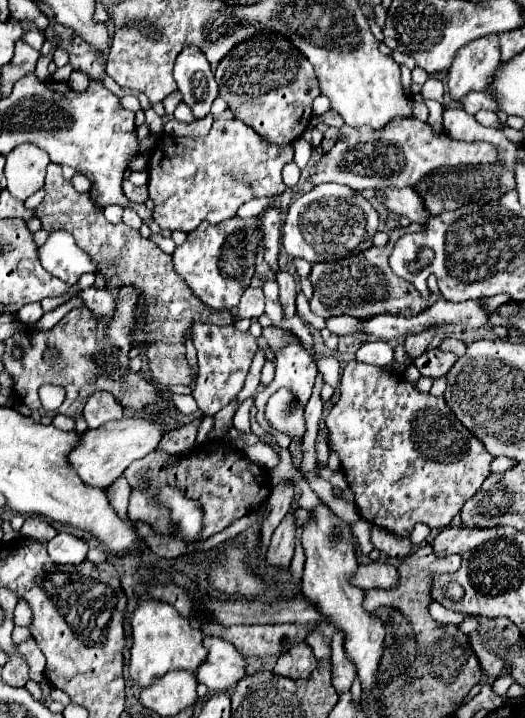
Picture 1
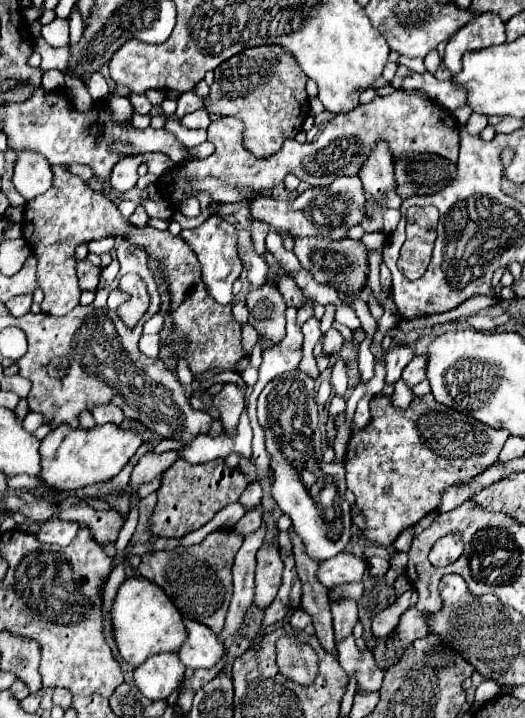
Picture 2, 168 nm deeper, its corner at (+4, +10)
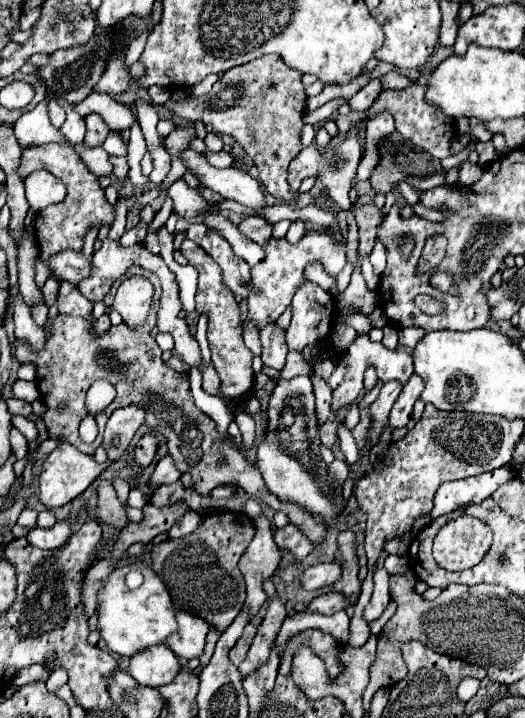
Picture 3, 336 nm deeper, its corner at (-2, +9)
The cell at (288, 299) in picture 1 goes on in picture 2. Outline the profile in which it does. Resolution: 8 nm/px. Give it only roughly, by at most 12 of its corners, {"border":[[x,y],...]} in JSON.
{"border":[[274,284],[246,296],[262,348],[284,336],[286,302]]}

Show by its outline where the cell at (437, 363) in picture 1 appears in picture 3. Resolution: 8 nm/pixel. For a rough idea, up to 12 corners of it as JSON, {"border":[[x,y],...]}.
{"border":[[412,375],[392,411],[390,429],[406,427],[424,381]]}

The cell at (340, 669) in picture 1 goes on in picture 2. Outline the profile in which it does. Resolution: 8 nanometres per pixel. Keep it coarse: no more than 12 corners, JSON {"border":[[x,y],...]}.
{"border":[[354,600],[332,604],[334,640],[352,634],[358,622]]}

